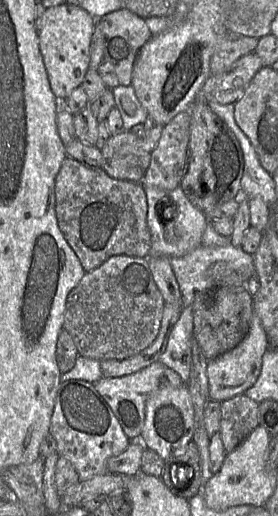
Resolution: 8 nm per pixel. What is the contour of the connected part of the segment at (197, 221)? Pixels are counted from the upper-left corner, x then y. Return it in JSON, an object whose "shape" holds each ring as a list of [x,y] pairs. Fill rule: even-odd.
{"shape":[[[143,184],[146,199],[147,199],[147,226],[151,235],[151,248],[149,251],[149,257],[159,257],[165,256],[168,258],[172,257],[181,257],[190,253],[197,247],[202,245],[202,236],[206,226],[209,224],[205,218],[205,213],[202,212],[199,208],[197,208],[194,204],[192,204],[189,199],[185,196],[182,188],[179,186],[173,190],[161,190],[149,184]],[[168,193],[171,194],[172,199],[176,202],[176,205],[168,205],[175,206],[176,211],[172,220],[164,220],[161,217],[161,212],[167,212],[166,206],[163,206],[165,203],[163,196],[166,196]]]}

